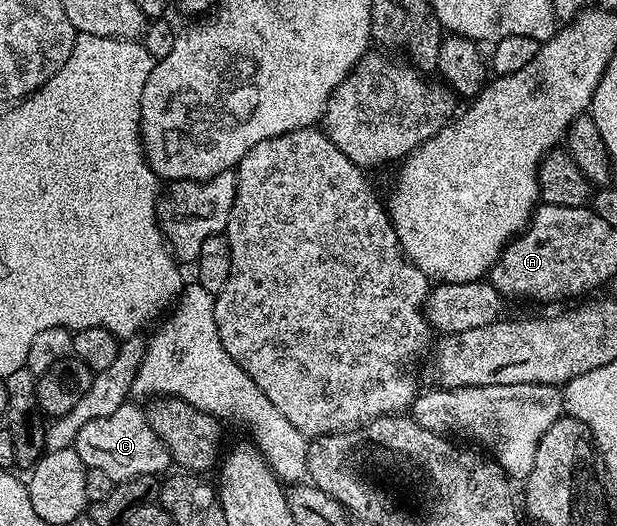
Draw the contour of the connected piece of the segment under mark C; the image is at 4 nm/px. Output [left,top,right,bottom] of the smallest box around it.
[74,404,170,484]

